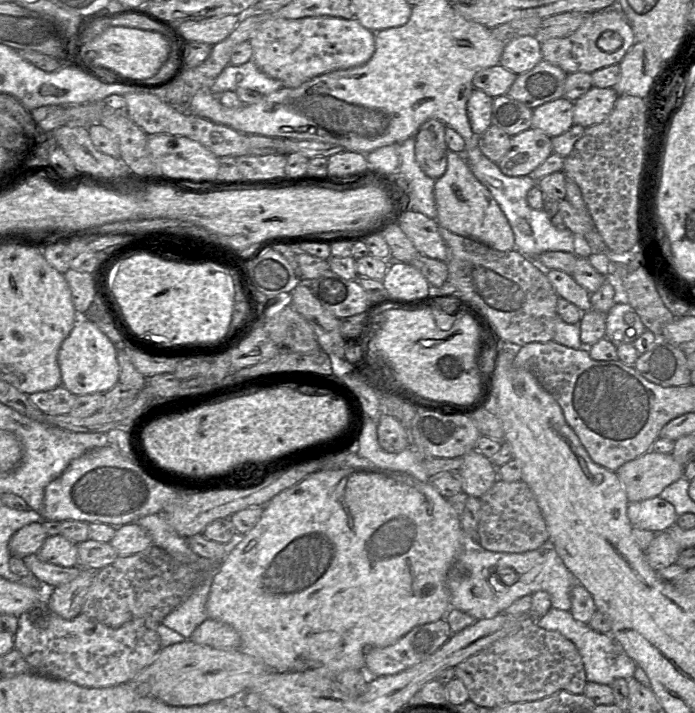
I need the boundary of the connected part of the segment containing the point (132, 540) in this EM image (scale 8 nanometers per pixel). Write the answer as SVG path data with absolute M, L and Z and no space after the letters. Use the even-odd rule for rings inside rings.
M134 522L116 527L109 543L119 556L129 556L146 550L153 545L153 540L145 528Z

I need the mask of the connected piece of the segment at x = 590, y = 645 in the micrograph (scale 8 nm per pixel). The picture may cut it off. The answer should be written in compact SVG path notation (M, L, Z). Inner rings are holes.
M551 607L543 617L536 620L536 624L543 629L557 631L574 643L581 655L587 682L610 686L617 678L629 679L634 676L637 664L625 653L611 633L598 632L588 624L575 620L569 610Z

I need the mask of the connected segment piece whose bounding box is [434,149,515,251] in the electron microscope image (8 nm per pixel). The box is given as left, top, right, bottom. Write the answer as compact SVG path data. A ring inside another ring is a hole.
M448 149L447 169L435 182L434 197L436 220L440 226L499 251L514 249L514 233L508 219L488 188L473 174L462 154Z

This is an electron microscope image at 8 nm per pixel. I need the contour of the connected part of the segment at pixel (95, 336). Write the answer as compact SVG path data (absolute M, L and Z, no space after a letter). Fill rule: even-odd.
M80 315L58 352L61 385L74 395L106 393L119 381L117 351L117 347L94 323Z

